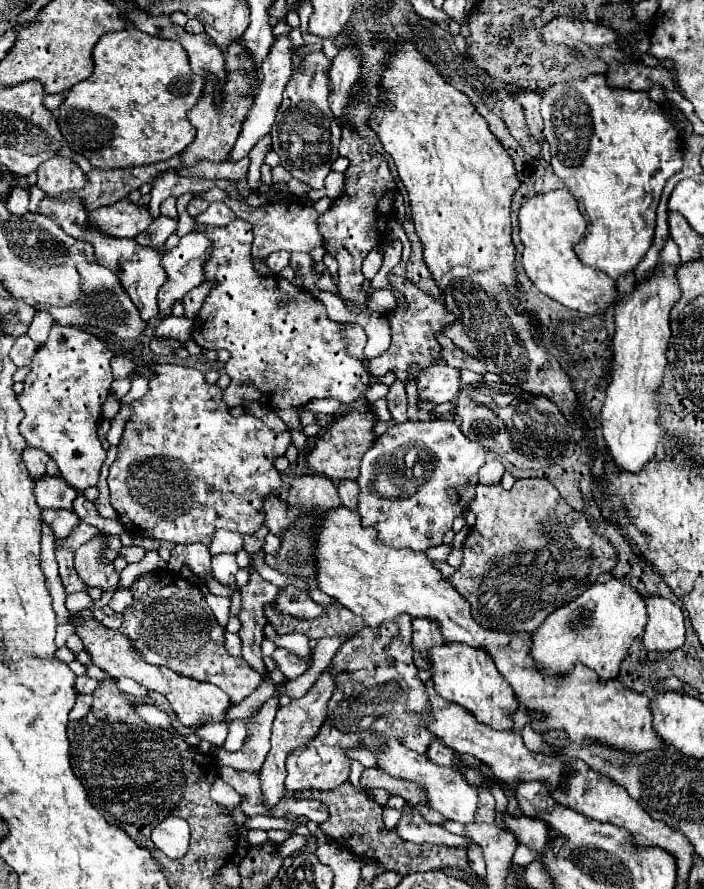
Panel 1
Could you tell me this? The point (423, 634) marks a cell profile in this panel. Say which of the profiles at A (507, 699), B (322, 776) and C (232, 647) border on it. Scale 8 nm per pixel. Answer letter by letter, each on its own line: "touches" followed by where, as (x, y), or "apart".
A: touches (434, 648)
B: touches (411, 635)
C: apart

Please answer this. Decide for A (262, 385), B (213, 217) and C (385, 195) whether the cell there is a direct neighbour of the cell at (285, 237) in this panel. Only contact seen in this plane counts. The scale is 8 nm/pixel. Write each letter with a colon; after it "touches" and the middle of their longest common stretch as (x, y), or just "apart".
A: touches (251, 230)
B: touches (230, 208)
C: touches (319, 231)

